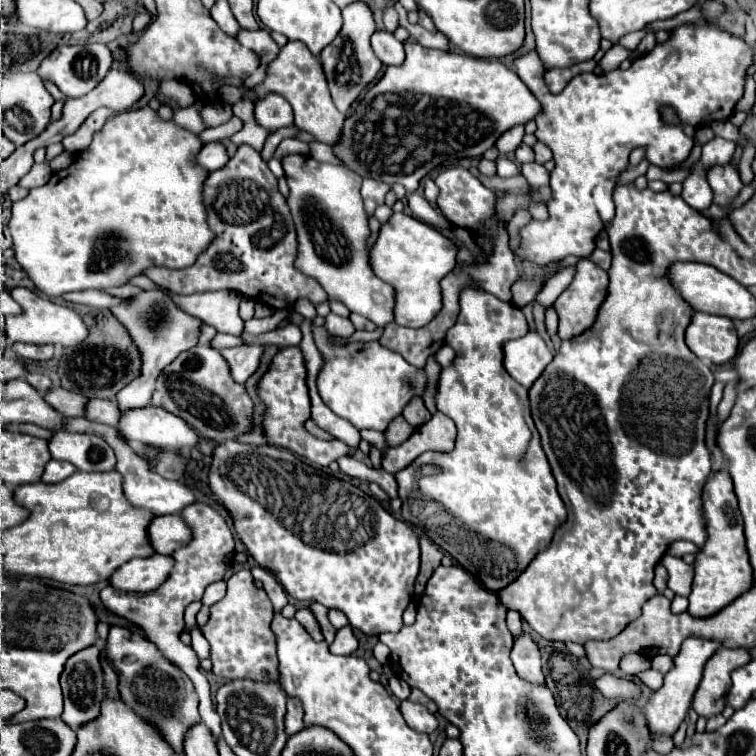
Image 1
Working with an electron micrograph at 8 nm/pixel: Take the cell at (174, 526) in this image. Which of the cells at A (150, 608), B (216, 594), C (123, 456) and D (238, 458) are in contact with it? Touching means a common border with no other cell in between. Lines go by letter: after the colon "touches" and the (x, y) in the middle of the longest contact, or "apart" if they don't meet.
A: touches (191, 532)
B: apart
C: touches (167, 514)
D: apart

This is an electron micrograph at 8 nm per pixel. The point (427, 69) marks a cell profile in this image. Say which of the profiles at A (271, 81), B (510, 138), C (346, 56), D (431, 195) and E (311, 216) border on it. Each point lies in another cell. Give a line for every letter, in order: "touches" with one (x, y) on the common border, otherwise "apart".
A: touches (341, 131)
B: touches (506, 131)
C: touches (365, 91)
D: touches (421, 181)
E: touches (352, 171)

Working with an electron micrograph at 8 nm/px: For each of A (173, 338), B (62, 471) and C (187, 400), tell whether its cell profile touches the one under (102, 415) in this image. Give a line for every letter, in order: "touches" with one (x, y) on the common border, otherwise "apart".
A: touches (118, 404)
B: apart
C: apart

